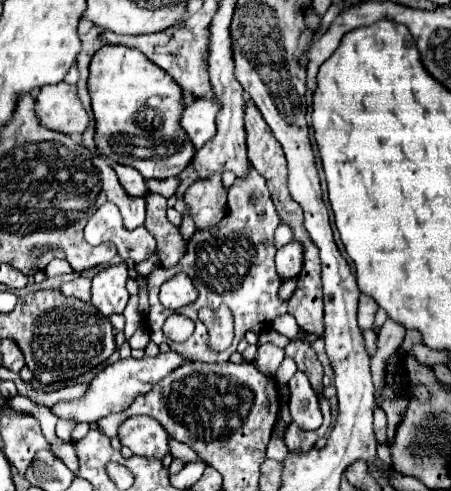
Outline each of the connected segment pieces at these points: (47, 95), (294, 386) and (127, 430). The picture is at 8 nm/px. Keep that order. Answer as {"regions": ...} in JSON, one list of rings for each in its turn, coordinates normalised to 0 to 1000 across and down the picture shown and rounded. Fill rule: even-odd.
{"regions":[[[[146,167],[89,179],[75,228],[89,257],[151,277],[182,273],[200,253],[200,236],[182,220],[169,175]]],[[[656,758],[639,778],[643,790],[643,843],[665,876],[705,876],[714,864],[714,843],[705,831],[701,798],[692,794],[674,758]]],[[[333,847],[279,851],[262,872],[262,892],[271,908],[284,908],[306,929],[359,937],[377,921],[368,876]]]]}

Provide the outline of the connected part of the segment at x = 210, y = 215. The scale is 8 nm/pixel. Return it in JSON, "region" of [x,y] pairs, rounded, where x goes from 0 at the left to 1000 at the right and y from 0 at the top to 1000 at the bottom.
{"region":[[[488,354],[466,367],[430,371],[412,395],[408,411],[435,456],[435,468],[457,468],[479,460],[501,436],[501,387],[492,379]]]}

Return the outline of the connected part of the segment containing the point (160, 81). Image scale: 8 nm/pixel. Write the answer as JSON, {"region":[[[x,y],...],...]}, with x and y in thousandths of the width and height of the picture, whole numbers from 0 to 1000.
{"region":[[[275,94],[217,102],[200,130],[195,183],[213,236],[213,301],[244,326],[302,342],[324,367],[399,354],[430,322],[430,293],[399,257],[404,179],[315,106]]]}

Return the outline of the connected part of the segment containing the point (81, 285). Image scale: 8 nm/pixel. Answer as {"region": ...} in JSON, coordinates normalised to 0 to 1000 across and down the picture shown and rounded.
{"region":[[[169,566],[160,574],[142,574],[133,591],[142,595],[142,603],[164,603],[164,607],[195,615],[200,611],[200,578],[204,578],[204,570],[195,570],[195,566]]]}

